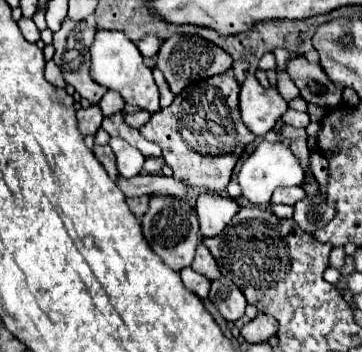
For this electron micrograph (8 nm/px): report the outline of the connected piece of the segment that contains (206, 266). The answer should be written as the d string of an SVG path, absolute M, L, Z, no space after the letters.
M200 243L196 247L196 257L192 261L192 269L206 275L210 281L214 281L216 277L220 277L220 271L218 271L218 265L212 257L212 253L208 251L208 247L204 247L204 243Z

